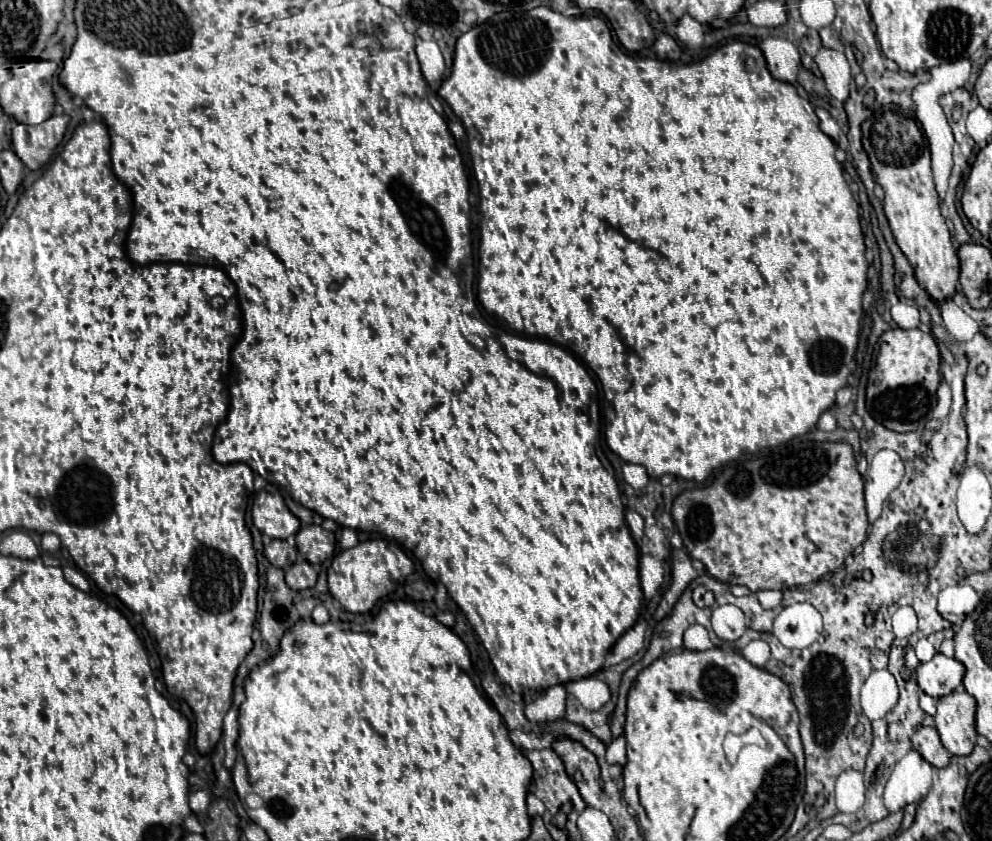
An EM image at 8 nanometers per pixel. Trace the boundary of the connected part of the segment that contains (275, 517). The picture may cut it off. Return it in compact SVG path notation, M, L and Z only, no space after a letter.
M267 485L255 493L251 519L253 525L271 539L287 539L299 531L299 519L285 507L283 497L275 485Z

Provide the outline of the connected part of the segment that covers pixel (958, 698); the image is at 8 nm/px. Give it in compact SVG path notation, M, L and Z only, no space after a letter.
M965 691L939 697L935 729L945 749L953 755L969 755L975 747L975 699Z

